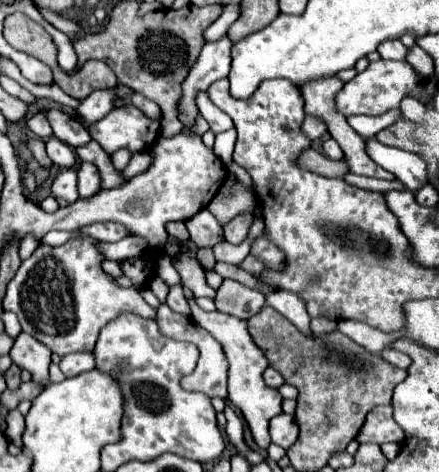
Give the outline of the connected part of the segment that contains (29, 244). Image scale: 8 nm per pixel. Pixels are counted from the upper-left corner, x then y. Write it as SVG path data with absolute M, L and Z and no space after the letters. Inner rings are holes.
M27 233L25 235L25 239L21 239L21 247L19 247L19 253L21 253L21 259L27 259L33 251L35 251L35 247L37 247L39 243L37 243L37 239L31 235L31 233Z

